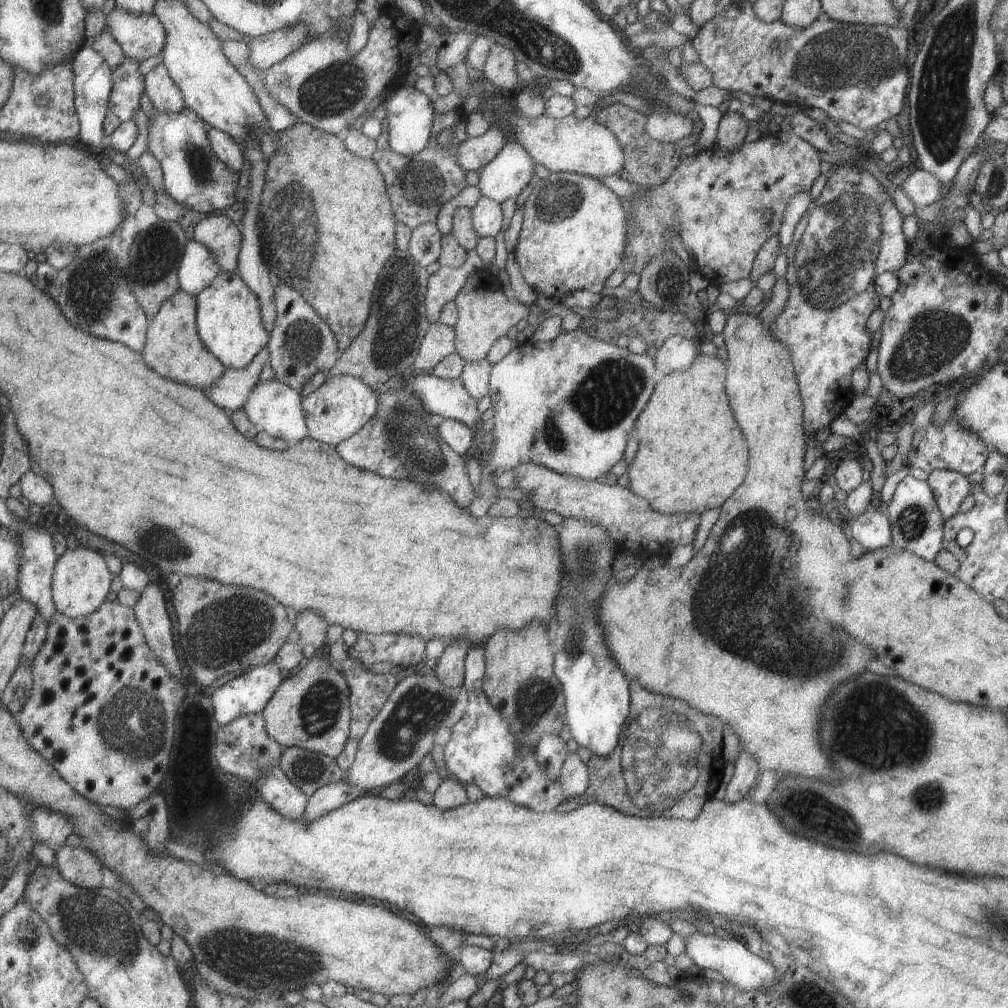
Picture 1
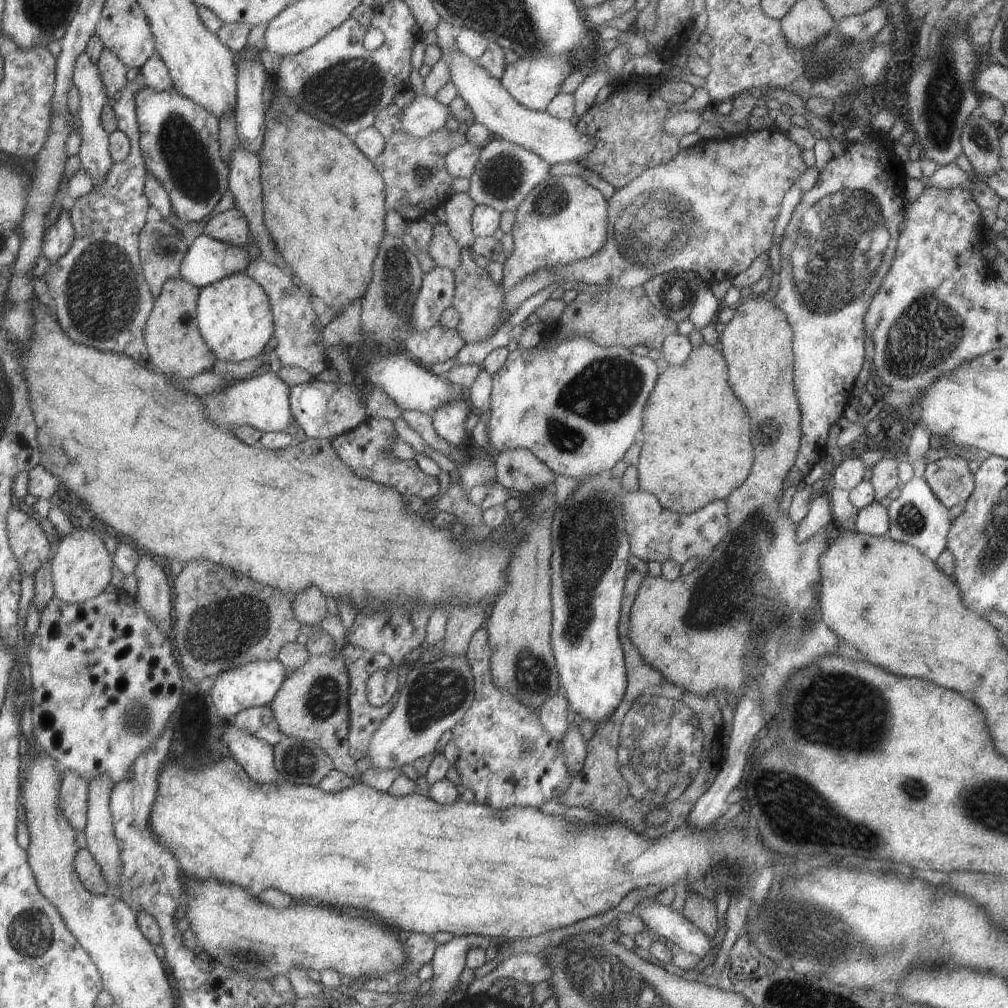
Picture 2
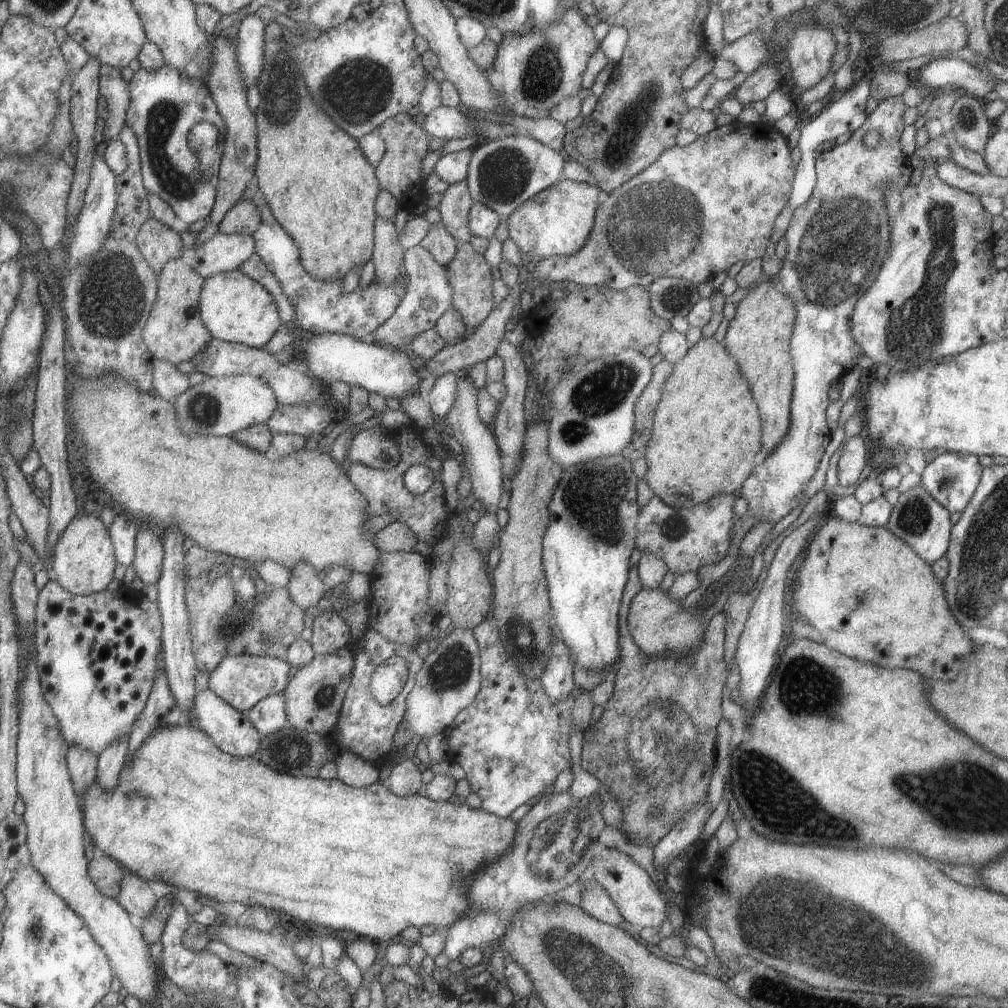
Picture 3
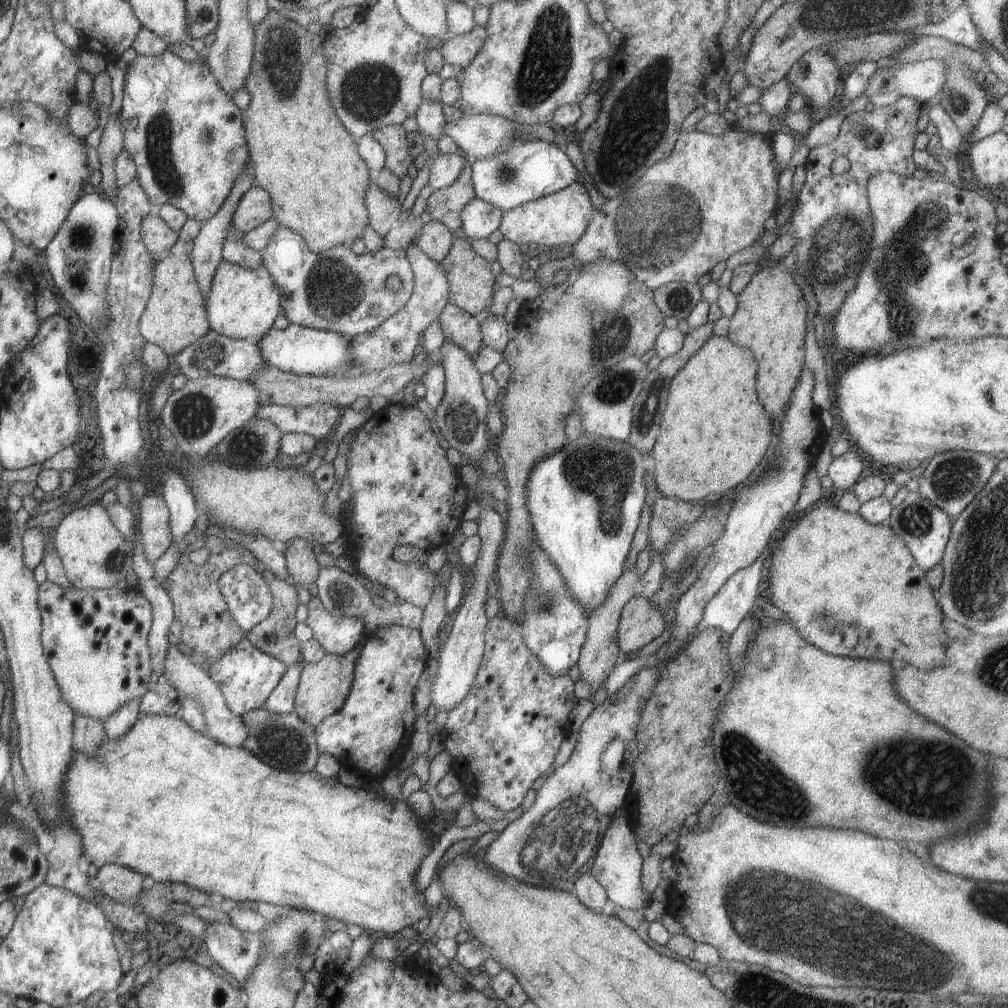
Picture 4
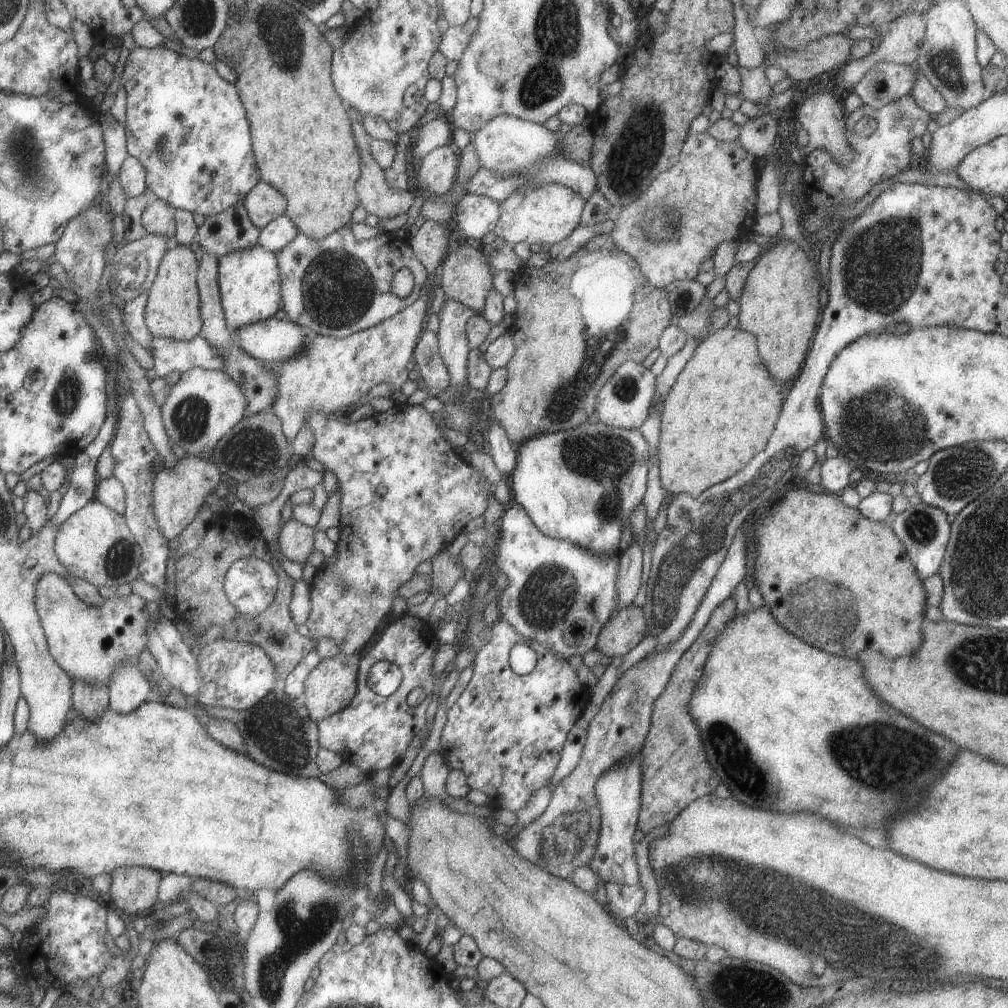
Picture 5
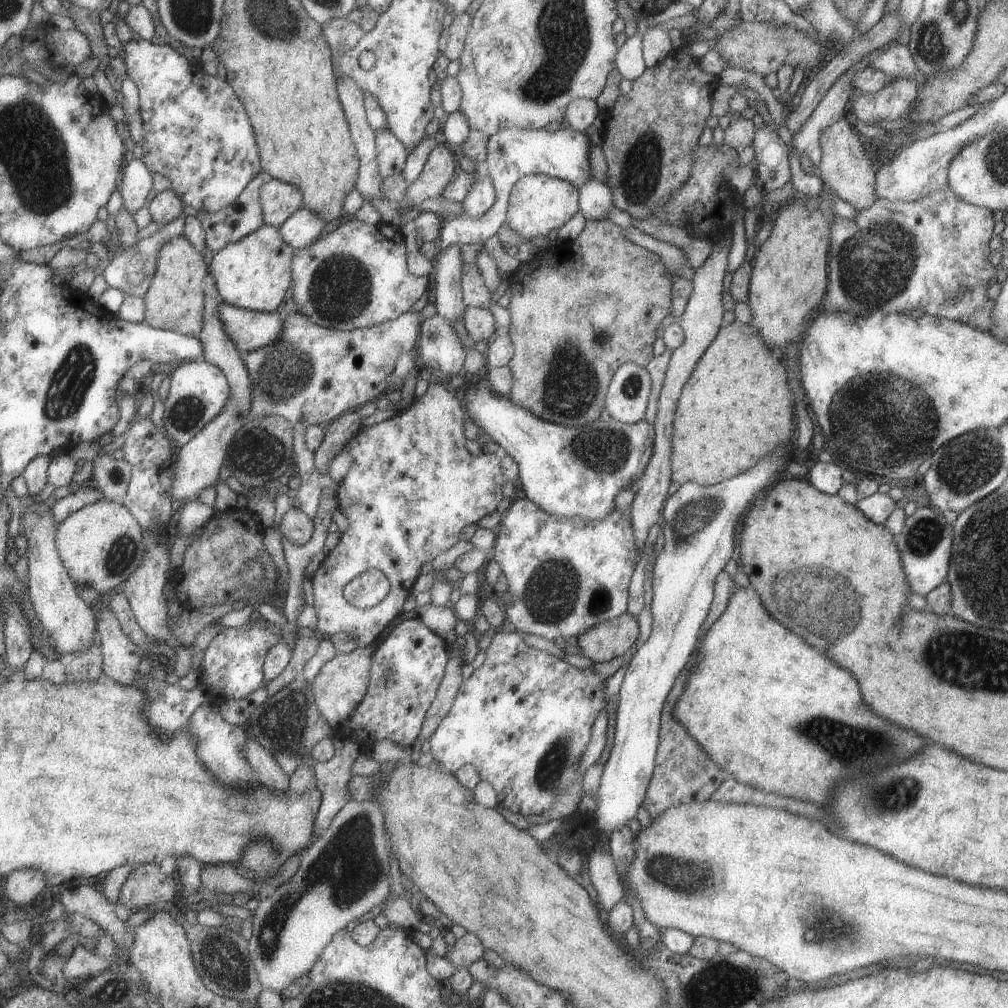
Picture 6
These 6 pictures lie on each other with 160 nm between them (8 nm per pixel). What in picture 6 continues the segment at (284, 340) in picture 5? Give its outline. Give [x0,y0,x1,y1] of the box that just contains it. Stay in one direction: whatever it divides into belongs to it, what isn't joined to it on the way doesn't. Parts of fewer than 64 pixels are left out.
[216,300,282,353]

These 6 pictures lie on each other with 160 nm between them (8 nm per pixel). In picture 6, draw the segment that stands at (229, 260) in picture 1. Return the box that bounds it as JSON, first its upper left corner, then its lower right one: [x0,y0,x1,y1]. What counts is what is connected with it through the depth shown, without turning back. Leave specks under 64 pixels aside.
[259,178,302,227]

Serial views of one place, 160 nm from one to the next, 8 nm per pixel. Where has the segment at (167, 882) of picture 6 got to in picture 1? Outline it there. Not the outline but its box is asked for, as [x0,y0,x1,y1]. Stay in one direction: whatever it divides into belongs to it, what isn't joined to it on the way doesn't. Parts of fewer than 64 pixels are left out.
[53,844,103,889]

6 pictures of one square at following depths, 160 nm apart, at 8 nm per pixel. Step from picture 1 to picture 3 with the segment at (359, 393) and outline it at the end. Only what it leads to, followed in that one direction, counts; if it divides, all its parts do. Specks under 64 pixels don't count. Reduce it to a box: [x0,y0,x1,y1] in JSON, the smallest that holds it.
[190,337,325,405]

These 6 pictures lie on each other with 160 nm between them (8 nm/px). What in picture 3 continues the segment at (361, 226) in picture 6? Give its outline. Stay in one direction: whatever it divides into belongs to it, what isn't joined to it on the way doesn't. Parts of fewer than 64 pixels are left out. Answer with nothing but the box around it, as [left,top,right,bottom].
[243,190,408,344]

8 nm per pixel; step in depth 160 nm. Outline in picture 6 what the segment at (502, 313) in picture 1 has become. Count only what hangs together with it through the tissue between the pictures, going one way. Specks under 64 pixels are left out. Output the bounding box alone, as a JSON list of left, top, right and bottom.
[461,262,491,309]

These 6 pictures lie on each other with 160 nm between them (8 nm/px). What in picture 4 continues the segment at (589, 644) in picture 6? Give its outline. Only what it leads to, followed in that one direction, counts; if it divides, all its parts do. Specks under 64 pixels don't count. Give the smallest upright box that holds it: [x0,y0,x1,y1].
[616,595,665,655]

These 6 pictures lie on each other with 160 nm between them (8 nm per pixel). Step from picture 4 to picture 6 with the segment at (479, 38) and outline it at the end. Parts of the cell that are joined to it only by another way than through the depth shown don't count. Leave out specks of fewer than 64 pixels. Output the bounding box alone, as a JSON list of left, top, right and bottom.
[438,12,472,61]

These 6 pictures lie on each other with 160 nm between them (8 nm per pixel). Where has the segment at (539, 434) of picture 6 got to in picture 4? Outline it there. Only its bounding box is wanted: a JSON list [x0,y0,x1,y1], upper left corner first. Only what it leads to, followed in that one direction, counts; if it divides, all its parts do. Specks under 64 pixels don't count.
[524,433,646,613]

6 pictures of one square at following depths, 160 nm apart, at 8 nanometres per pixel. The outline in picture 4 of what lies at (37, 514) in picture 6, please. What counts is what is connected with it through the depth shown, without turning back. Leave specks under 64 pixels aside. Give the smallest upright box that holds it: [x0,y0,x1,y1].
[38,580,152,723]

